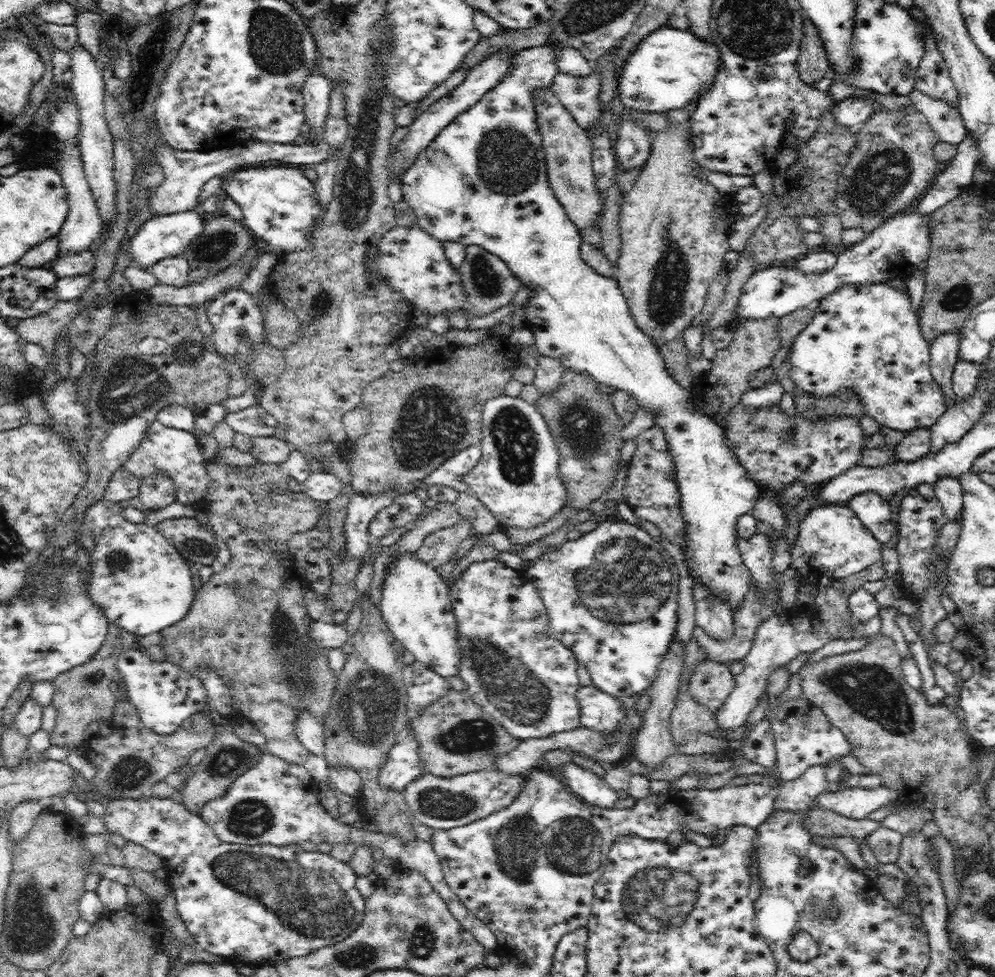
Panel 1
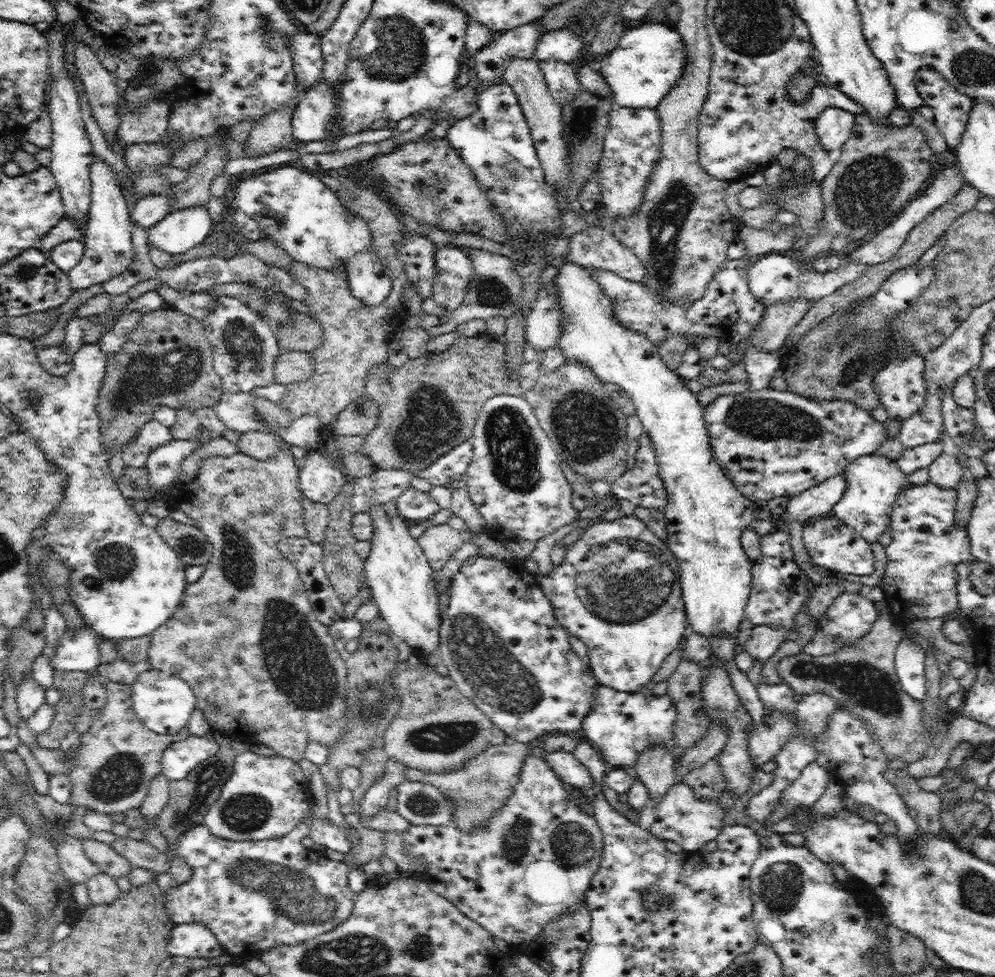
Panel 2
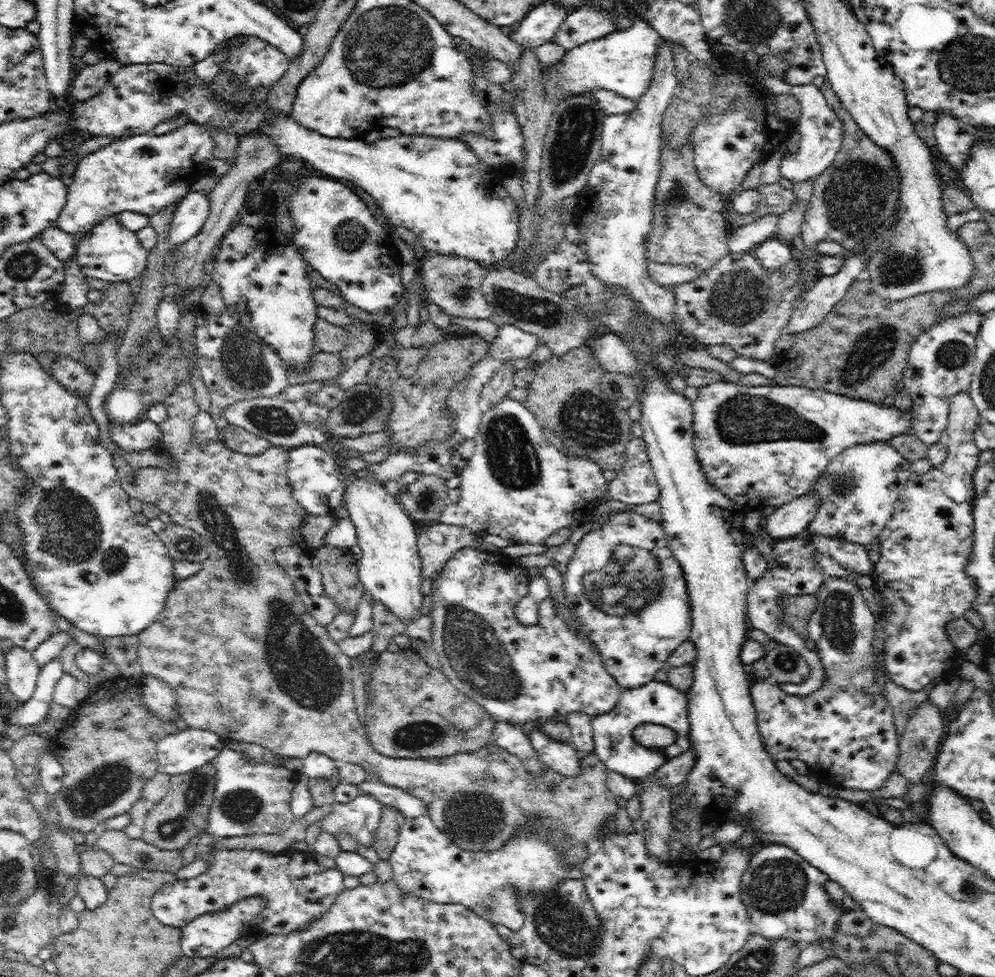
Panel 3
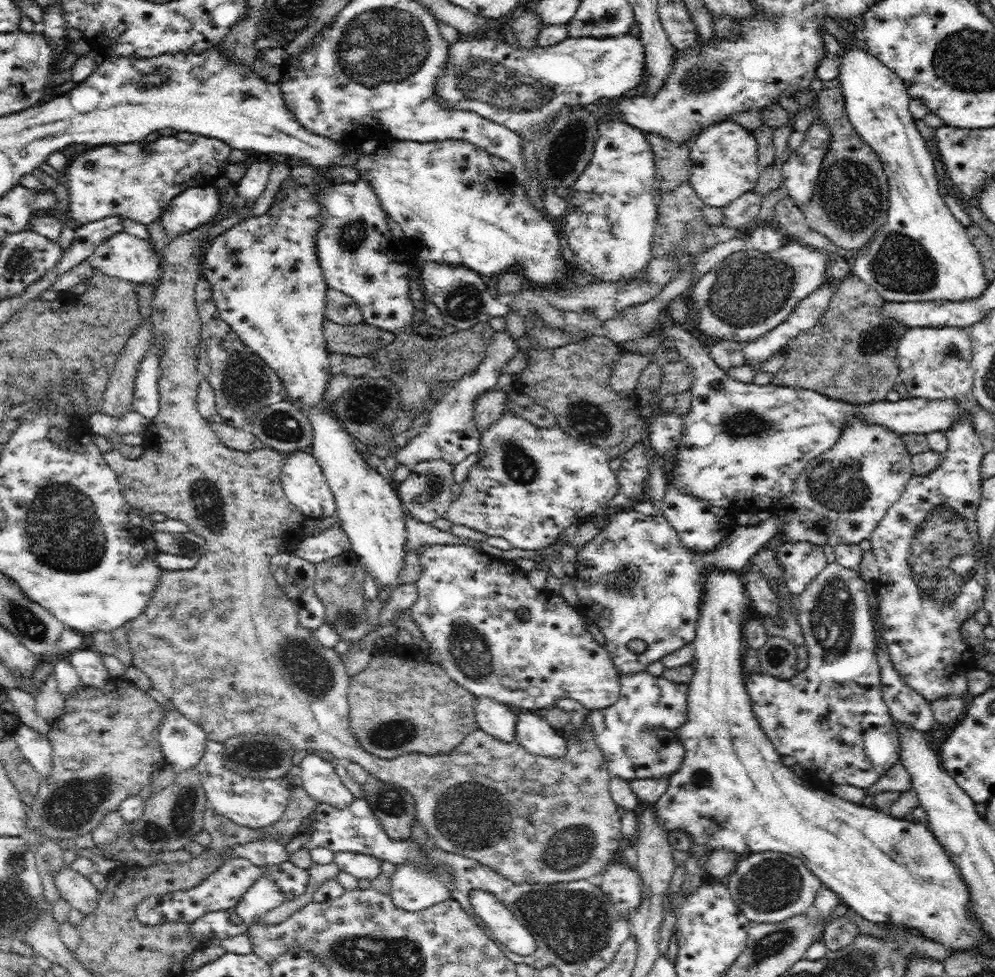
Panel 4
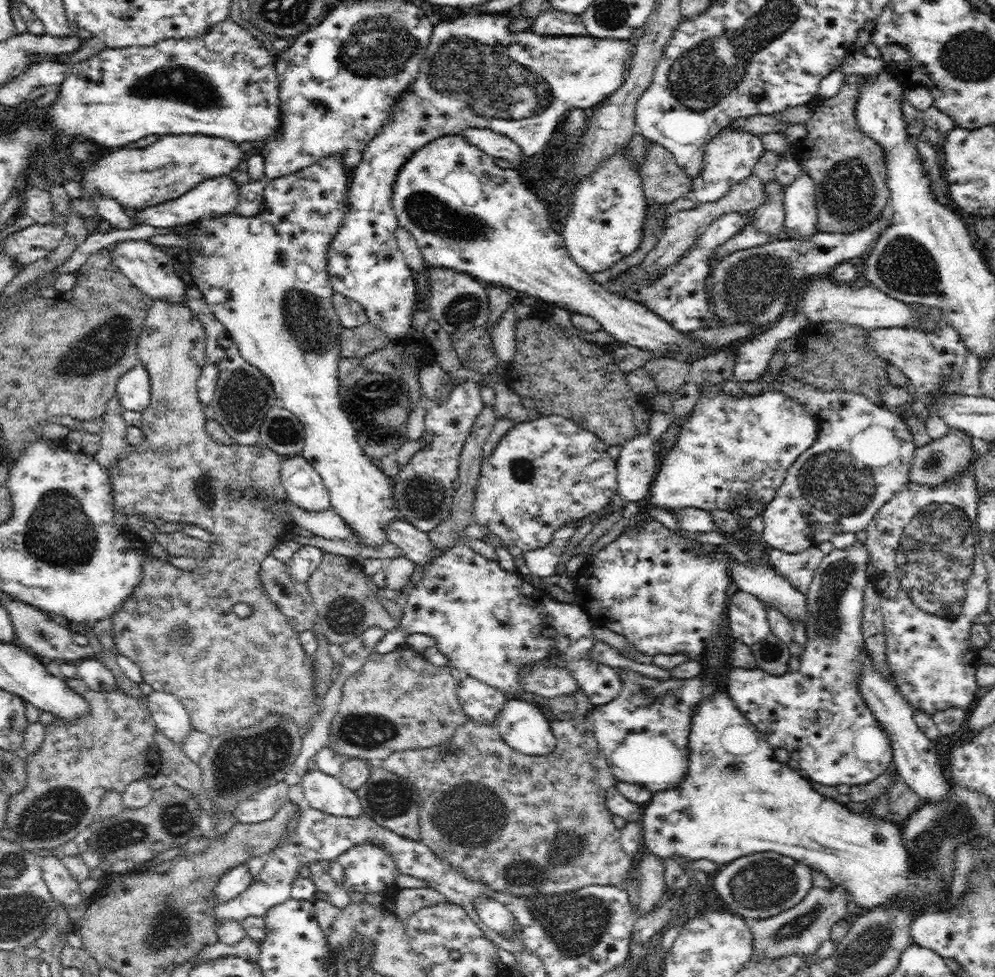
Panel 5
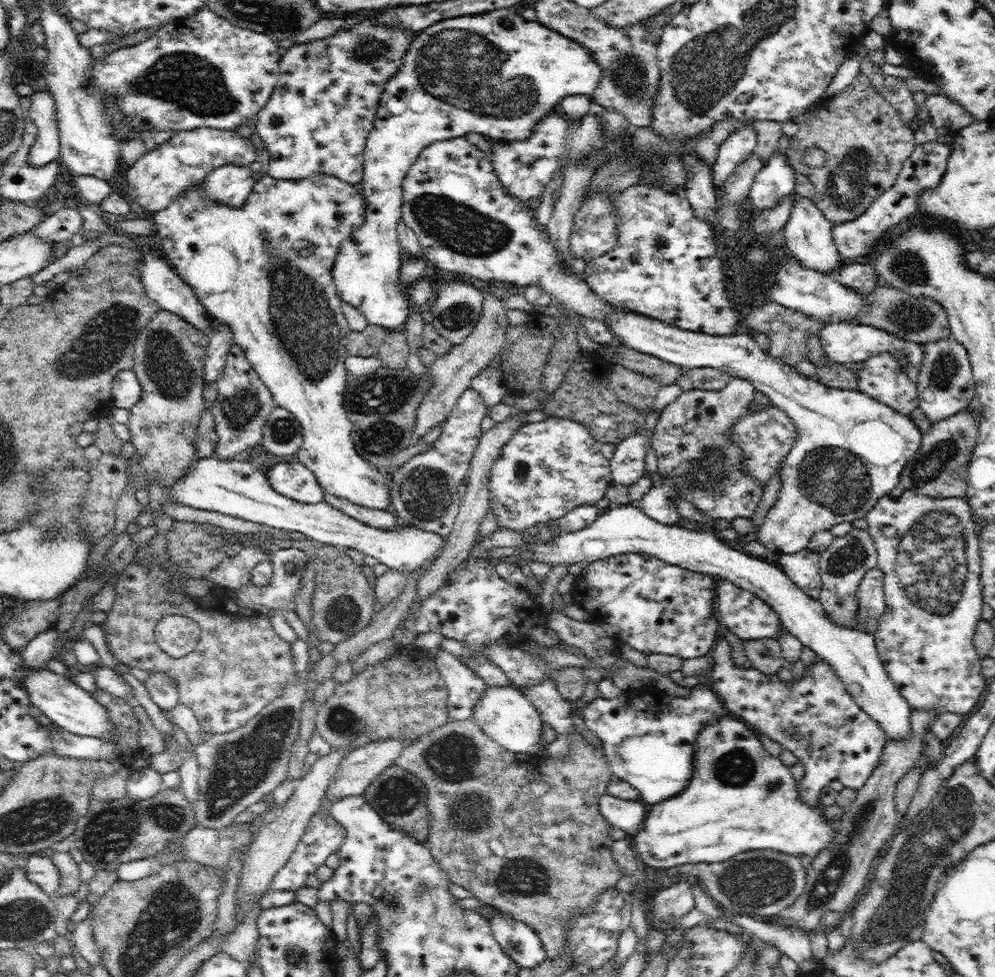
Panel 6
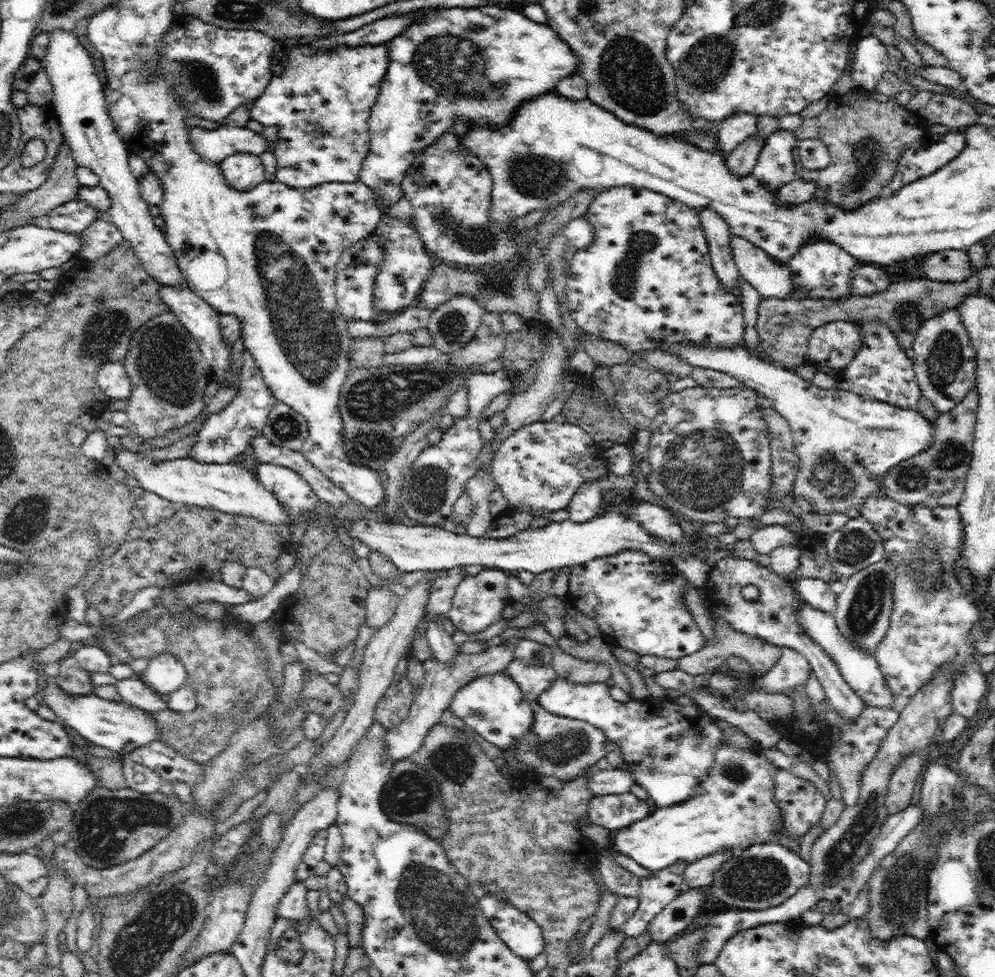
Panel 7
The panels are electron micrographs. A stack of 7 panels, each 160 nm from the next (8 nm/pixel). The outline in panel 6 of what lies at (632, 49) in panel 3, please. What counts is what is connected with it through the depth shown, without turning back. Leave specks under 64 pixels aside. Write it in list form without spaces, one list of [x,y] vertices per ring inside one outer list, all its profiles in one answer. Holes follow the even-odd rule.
[[[514,7],[501,8],[494,10],[494,12],[484,12],[484,14],[478,14],[478,16],[458,16],[456,18],[450,18],[446,20],[440,20],[424,28],[421,32],[418,32],[414,38],[412,38],[411,46],[406,52],[404,63],[398,72],[388,80],[382,96],[380,96],[380,102],[378,108],[376,108],[374,122],[372,122],[372,130],[367,135],[367,141],[365,144],[364,155],[364,168],[362,183],[362,195],[365,198],[365,220],[361,224],[359,229],[356,229],[352,236],[348,237],[347,241],[344,241],[337,252],[335,263],[332,269],[333,281],[336,285],[338,296],[341,300],[350,303],[350,305],[357,308],[372,325],[378,325],[384,327],[387,331],[402,329],[403,324],[406,322],[409,313],[414,309],[410,300],[407,290],[402,287],[400,283],[400,268],[402,268],[402,261],[400,256],[401,251],[400,241],[397,237],[398,220],[401,220],[401,208],[403,207],[403,180],[407,175],[411,165],[416,162],[418,156],[422,152],[423,148],[426,148],[429,144],[441,141],[453,139],[456,137],[464,136],[468,132],[477,132],[484,136],[490,136],[492,138],[508,140],[526,140],[540,118],[548,116],[552,110],[558,109],[562,100],[566,96],[582,95],[588,98],[592,97],[594,90],[598,88],[600,84],[600,76],[602,76],[602,69],[600,65],[596,63],[594,56],[587,51],[585,47],[581,47],[575,40],[561,35],[559,32],[540,24],[538,21],[528,21],[520,14],[516,14]]]

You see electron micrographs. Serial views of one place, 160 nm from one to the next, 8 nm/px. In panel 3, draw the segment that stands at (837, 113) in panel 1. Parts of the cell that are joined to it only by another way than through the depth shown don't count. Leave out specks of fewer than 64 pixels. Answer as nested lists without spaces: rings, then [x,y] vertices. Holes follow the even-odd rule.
[[[757,65],[754,66],[753,74],[755,81],[760,82],[763,88],[778,96],[779,94],[790,93],[800,101],[801,114],[797,121],[797,128],[800,131],[799,148],[795,153],[785,152],[780,160],[780,174],[782,177],[797,183],[806,179],[814,179],[821,175],[833,162],[842,144],[842,121],[838,115],[828,106],[826,97],[813,83],[800,85],[788,84],[784,79],[776,77],[764,77],[764,71]]]

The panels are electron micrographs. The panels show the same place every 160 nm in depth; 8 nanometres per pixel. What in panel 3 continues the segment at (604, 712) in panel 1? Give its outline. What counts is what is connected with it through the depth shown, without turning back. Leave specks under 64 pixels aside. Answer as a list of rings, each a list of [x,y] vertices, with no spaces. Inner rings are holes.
[[[650,680],[636,688],[621,692],[619,703],[607,713],[592,719],[594,751],[604,761],[608,771],[618,772],[628,778],[643,780],[691,748],[688,730],[688,699],[680,689],[667,682]],[[642,724],[658,724],[671,728],[676,734],[674,744],[667,747],[648,747],[640,744],[632,733]]]

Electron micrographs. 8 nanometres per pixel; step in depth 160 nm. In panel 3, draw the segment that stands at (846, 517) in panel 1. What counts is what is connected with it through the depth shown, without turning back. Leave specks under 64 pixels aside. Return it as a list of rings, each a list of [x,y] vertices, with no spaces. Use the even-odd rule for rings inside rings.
[[[807,536],[811,538],[816,554],[825,554],[834,558],[847,571],[853,570],[853,572],[859,572],[866,576],[871,576],[874,573],[875,564],[870,561],[864,545],[834,536]]]

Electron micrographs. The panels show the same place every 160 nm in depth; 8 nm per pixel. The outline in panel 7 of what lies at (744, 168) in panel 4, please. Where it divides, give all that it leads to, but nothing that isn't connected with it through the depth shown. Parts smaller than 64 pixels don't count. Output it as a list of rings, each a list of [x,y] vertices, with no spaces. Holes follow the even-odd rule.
[[[738,112],[728,118],[718,122],[716,137],[722,155],[730,154],[744,140],[750,138],[752,134],[757,134],[757,116],[747,112]]]

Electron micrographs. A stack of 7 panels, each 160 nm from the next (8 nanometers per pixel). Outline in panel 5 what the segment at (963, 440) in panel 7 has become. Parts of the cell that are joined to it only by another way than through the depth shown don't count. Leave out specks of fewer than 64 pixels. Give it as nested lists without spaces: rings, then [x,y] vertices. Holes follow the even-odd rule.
[[[951,429],[947,436],[916,447],[908,480],[935,487],[960,476],[977,457],[971,440],[968,433]]]

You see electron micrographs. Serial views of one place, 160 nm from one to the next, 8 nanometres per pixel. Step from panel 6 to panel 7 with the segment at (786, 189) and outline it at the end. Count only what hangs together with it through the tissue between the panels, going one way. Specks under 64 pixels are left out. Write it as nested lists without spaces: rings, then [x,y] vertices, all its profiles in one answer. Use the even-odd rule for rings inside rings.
[[[780,128],[765,139],[756,166],[751,174],[770,191],[778,191],[784,184],[797,177],[794,148],[799,140],[793,132]]]

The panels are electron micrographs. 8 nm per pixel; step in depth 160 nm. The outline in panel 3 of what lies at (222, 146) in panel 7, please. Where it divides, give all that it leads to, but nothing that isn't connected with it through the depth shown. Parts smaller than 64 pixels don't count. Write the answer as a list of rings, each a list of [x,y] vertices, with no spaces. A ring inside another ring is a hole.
[[[182,122],[182,126],[167,134],[144,133],[128,138],[116,138],[108,146],[79,158],[68,182],[66,204],[60,212],[57,226],[68,234],[87,234],[89,230],[110,215],[132,211],[151,217],[162,208],[181,200],[187,186],[204,174],[208,174],[208,160],[213,158],[214,139],[207,124]]]

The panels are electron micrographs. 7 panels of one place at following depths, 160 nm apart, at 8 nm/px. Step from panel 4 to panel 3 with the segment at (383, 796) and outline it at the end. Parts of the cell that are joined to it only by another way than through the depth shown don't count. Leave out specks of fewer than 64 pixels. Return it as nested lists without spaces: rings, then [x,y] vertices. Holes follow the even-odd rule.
[[[387,804],[382,806],[381,821],[373,842],[373,848],[381,860],[388,860],[392,854],[405,820],[405,816],[393,806]]]

